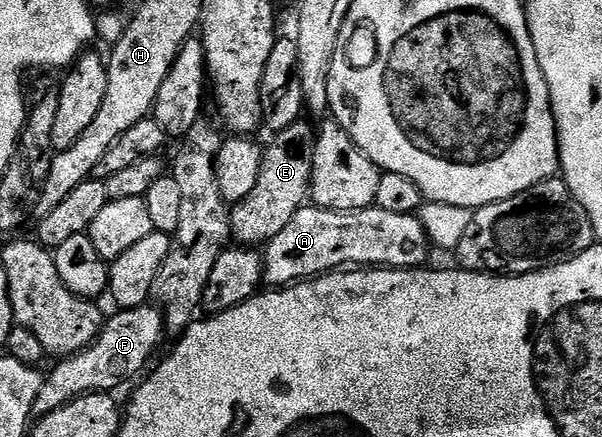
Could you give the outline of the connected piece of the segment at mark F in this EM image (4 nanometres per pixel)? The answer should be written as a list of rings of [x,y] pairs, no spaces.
[[[154,304],[115,311],[112,317],[110,314],[106,318],[98,341],[88,349],[54,362],[55,370],[46,374],[39,398],[35,400],[34,412],[39,415],[52,413],[54,409],[76,401],[86,393],[116,391],[115,389],[121,388],[126,381],[133,380],[135,376],[138,378],[148,368],[147,360],[154,355],[162,337],[165,337],[163,314]]]

